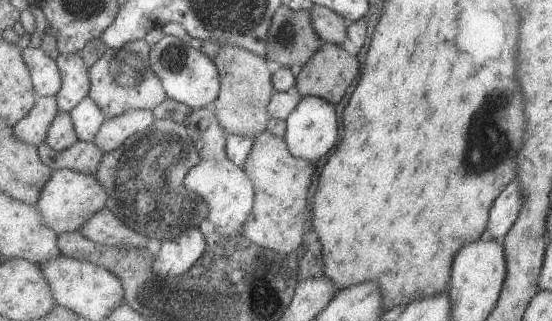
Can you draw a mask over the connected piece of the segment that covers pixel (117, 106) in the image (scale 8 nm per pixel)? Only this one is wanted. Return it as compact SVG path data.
M136 41L122 48L109 48L106 54L91 66L91 97L98 102L109 119L116 118L129 110L158 108L171 98L163 79L154 70L151 61L153 46L148 42Z

